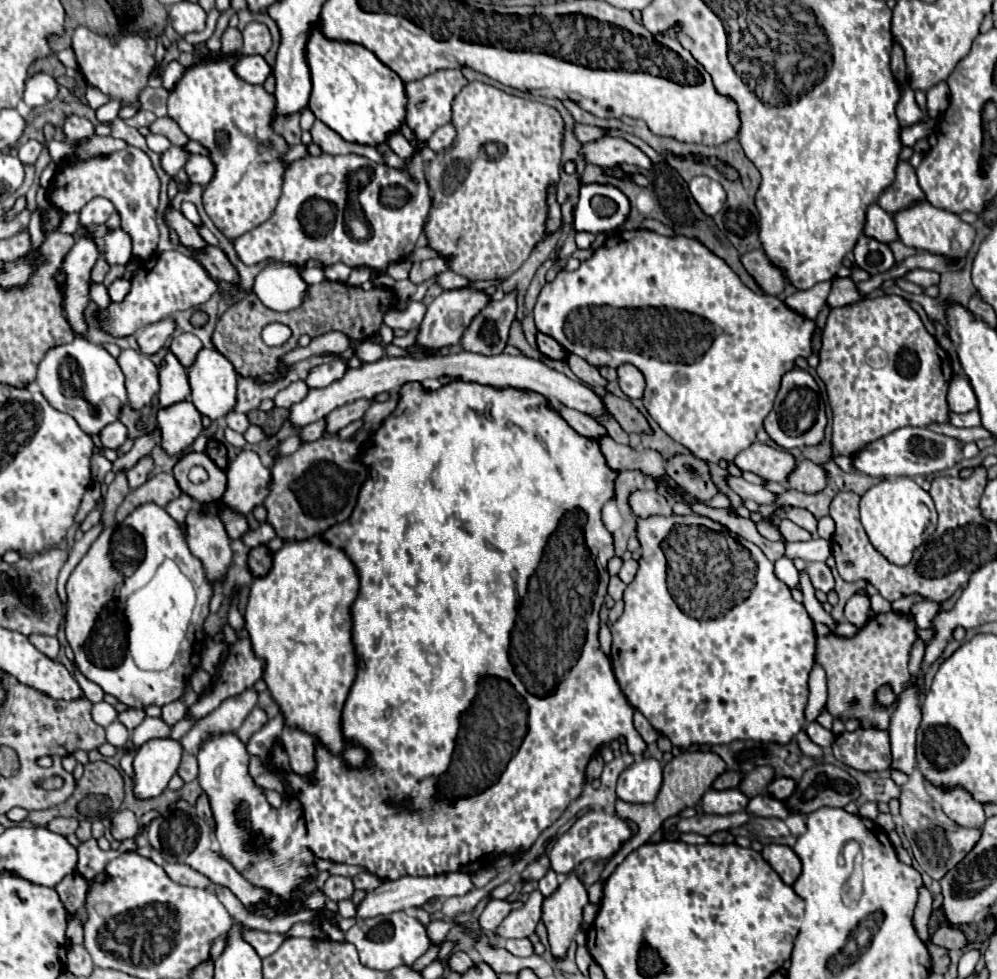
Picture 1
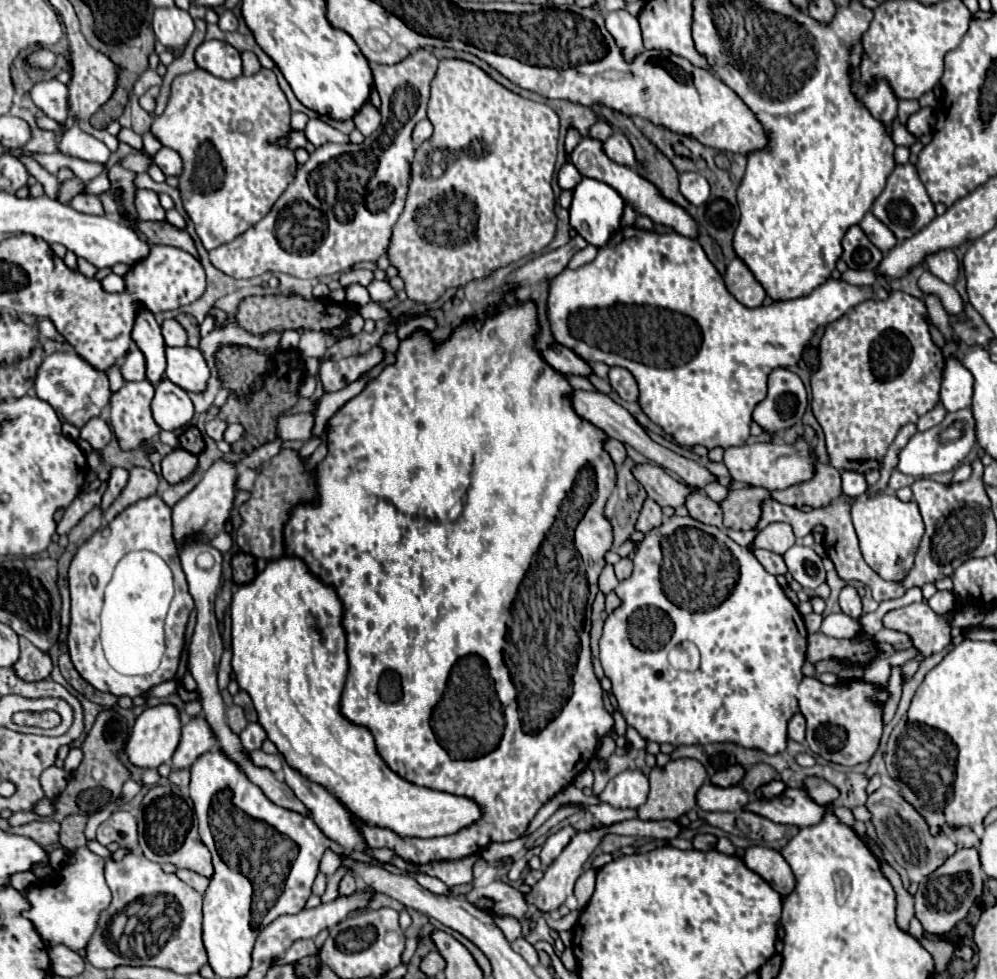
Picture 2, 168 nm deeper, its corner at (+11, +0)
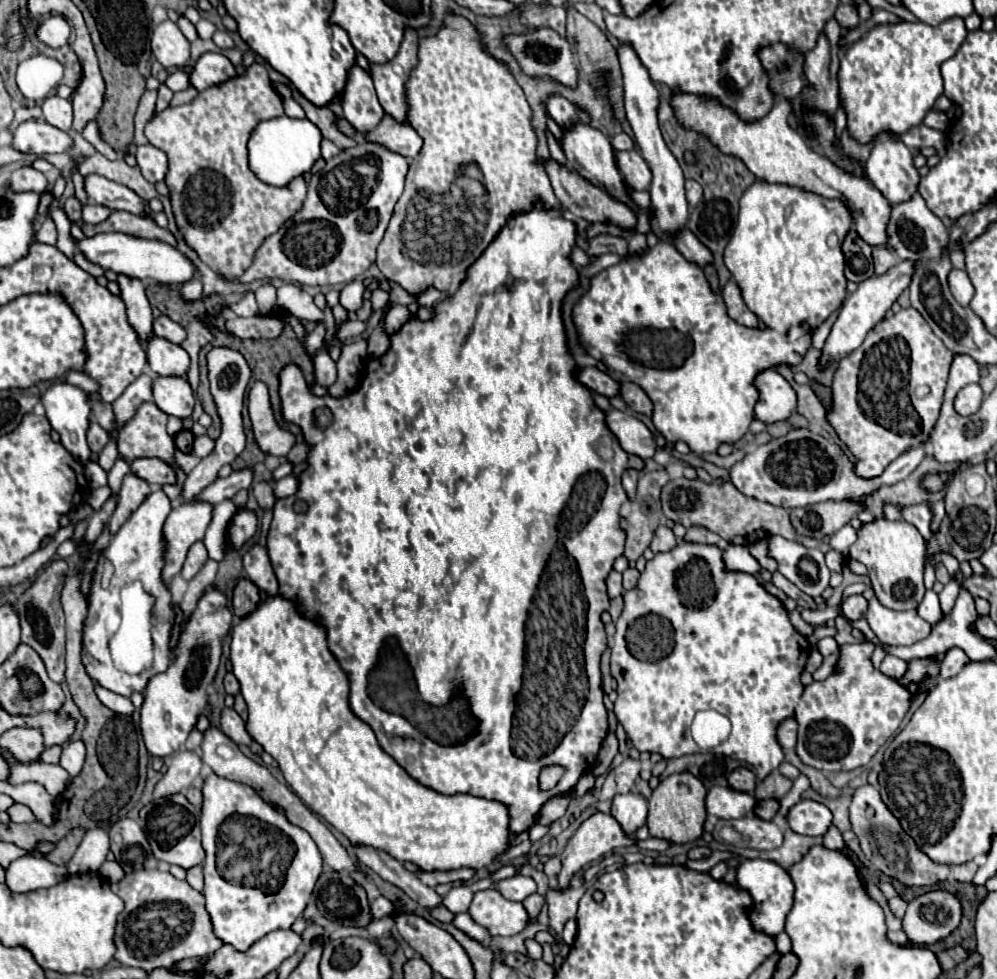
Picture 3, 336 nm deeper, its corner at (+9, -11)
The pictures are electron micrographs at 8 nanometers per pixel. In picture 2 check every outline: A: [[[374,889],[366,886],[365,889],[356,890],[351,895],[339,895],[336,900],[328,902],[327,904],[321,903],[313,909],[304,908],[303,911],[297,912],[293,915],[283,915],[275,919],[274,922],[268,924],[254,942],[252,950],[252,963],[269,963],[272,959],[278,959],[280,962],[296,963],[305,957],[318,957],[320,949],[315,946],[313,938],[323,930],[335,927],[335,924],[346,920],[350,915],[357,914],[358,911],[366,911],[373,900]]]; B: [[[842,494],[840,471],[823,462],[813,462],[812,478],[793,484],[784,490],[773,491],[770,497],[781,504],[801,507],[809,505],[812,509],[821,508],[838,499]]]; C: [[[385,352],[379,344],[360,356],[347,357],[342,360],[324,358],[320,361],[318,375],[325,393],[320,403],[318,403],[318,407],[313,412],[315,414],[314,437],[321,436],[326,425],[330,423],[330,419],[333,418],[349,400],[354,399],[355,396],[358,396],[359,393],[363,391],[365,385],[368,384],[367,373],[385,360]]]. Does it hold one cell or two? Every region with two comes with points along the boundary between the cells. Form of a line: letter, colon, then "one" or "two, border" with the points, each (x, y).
A: two, border (312, 939), (297, 939), (277, 958)
B: one
C: two, border (366, 375), (364, 374), (341, 390), (325, 393)

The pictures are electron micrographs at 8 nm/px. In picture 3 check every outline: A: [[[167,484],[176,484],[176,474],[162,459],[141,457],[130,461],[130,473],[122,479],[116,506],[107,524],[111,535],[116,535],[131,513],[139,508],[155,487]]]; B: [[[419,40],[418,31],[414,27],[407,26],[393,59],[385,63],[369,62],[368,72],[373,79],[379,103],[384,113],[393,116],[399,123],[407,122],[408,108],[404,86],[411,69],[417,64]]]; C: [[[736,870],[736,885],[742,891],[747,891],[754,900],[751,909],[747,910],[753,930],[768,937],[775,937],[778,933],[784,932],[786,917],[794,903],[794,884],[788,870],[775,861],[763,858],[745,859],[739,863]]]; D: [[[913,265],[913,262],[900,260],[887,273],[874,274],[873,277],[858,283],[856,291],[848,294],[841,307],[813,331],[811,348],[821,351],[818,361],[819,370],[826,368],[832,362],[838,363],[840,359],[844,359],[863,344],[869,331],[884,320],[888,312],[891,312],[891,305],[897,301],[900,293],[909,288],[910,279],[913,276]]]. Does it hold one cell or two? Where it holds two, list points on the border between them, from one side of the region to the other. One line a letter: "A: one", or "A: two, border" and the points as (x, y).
A: two, border (130, 472), (132, 471), (153, 488)
B: one
C: one
D: two, border (842, 304), (822, 347), (819, 349)

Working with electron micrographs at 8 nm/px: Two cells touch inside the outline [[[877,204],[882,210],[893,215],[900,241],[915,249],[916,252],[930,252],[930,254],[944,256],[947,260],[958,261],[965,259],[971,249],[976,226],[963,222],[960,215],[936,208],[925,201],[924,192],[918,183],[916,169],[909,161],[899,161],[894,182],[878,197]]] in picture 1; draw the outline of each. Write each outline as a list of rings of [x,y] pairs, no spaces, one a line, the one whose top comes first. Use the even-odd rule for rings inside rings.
[[[899,161],[894,182],[878,197],[877,204],[890,215],[925,201],[918,183],[916,169],[909,161]]]
[[[919,201],[919,204],[910,205],[910,208],[894,213],[893,218],[897,234],[903,244],[915,249],[916,252],[930,252],[951,261],[965,259],[977,229],[976,226],[963,222],[960,215],[936,208],[928,201]]]

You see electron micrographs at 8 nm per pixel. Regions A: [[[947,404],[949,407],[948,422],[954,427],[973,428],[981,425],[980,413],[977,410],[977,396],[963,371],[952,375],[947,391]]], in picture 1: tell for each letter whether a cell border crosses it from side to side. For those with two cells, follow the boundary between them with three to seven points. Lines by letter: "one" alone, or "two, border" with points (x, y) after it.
A: two, border (976, 409), (963, 413), (949, 411)

